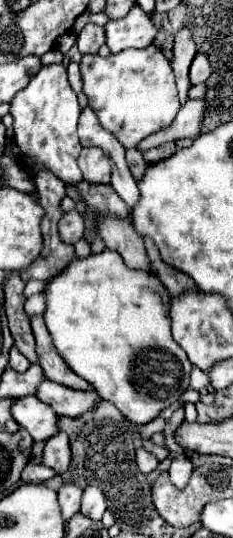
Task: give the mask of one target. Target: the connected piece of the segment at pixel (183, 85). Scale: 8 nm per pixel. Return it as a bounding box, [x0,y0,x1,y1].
[172,25,198,103]

